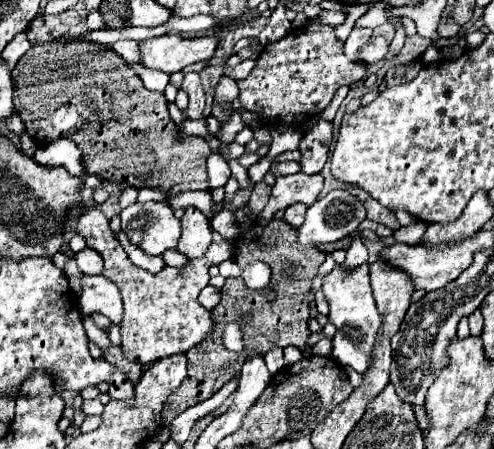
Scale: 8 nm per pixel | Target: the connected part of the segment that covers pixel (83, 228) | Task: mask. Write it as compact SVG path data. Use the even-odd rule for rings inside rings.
M85 210L79 216L75 230L77 234L83 234L89 248L101 252L105 260L103 276L115 282L121 292L121 350L127 360L151 364L165 356L185 354L189 348L195 348L213 332L215 322L211 318L211 312L197 302L197 296L209 284L209 268L213 264L221 264L223 260L233 258L233 244L227 242L221 234L213 232L213 242L203 258L191 260L185 268L163 268L159 274L151 274L129 260L101 210Z

